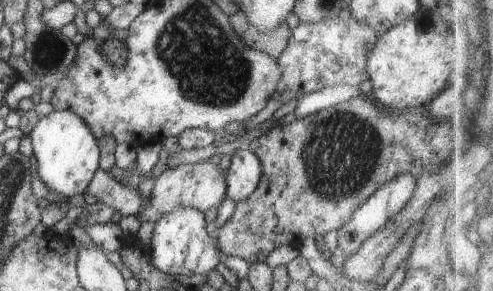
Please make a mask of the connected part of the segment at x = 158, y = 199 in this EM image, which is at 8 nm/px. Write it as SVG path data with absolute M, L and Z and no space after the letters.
M211 160L199 164L181 164L168 168L155 179L154 189L149 205L158 212L171 212L178 207L189 207L204 213L210 208L216 208L226 199L226 172Z

